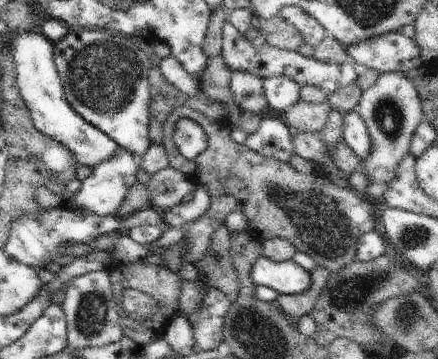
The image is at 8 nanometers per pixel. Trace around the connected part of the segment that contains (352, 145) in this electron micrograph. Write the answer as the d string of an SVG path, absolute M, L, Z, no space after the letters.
M355 110L349 111L343 117L342 141L364 161L371 150L371 139L364 118Z

